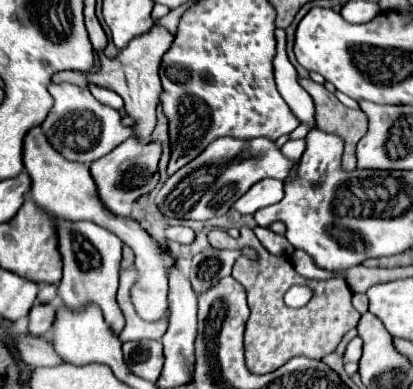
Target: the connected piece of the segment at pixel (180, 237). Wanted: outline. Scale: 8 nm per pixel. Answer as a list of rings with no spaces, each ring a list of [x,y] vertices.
[[[168,227],[166,239],[172,243],[192,243],[196,237],[196,231],[190,227]]]

